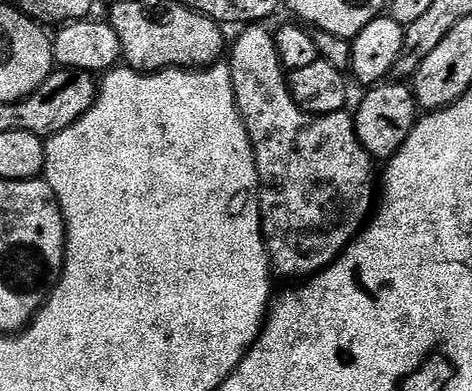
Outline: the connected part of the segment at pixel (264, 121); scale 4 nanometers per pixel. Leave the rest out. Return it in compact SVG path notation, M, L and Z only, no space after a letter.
M248 24L236 38L236 43L231 43L230 53L226 58L226 65L232 73L232 83L234 84L234 96L236 97L236 107L240 113L240 118L244 122L244 127L248 133L248 139L252 145L252 153L256 156L256 181L260 192L260 227L264 233L264 243L268 249L268 260L272 263L273 271L284 278L296 278L292 280L304 280L314 274L319 274L326 269L335 258L340 257L340 253L352 243L352 239L360 233L362 227L369 221L374 210L374 186L372 190L372 166L374 159L368 155L366 148L356 135L356 123L353 115L348 112L338 114L307 114L303 108L292 98L289 79L286 77L284 65L280 63L278 48L273 31L264 24Z

